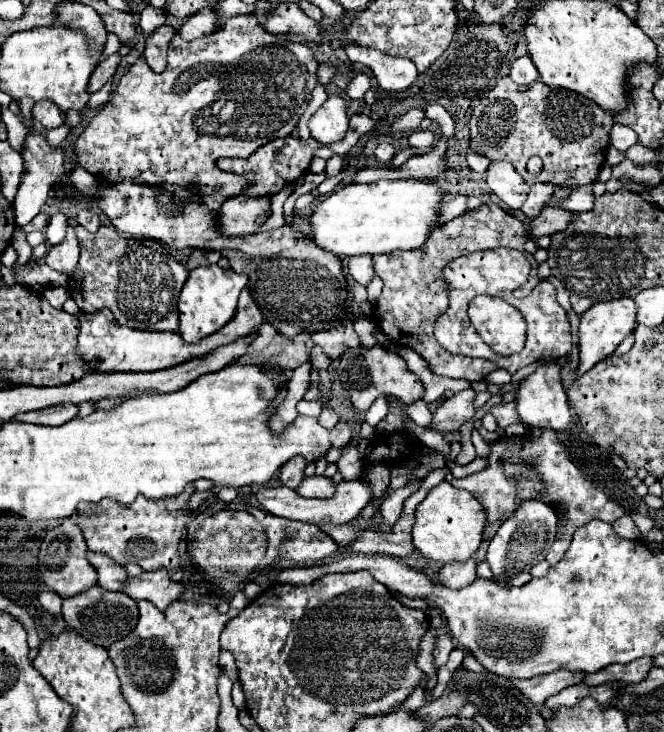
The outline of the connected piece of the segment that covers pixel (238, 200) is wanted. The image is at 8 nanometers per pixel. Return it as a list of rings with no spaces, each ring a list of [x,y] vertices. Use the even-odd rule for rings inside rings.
[[[233,197],[225,199],[217,211],[217,229],[223,235],[249,235],[271,215],[269,199],[251,199],[251,197]]]

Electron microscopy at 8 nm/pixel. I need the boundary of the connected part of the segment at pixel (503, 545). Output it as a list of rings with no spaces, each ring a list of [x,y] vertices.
[[[525,501],[523,505],[519,505],[513,517],[507,519],[497,529],[495,537],[489,543],[485,561],[493,571],[493,581],[503,589],[511,589],[511,583],[501,581],[501,577],[515,577],[523,571],[531,571],[531,567],[541,563],[545,559],[545,553],[549,551],[549,545],[555,541],[555,533],[557,533],[557,515],[549,505],[541,501]]]

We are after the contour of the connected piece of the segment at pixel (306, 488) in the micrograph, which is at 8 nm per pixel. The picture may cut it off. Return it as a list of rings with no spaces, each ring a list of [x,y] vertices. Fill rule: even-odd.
[[[305,477],[303,483],[297,487],[299,495],[315,497],[315,499],[329,499],[335,495],[337,485],[329,477]]]

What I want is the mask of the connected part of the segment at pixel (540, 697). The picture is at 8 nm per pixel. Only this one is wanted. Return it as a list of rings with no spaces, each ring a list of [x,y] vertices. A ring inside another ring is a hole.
[[[555,671],[549,675],[539,675],[539,677],[531,677],[531,679],[515,679],[511,677],[509,683],[521,691],[533,705],[541,707],[543,701],[555,693],[559,693],[561,689],[579,683],[579,677],[583,677],[581,673],[571,673],[571,671]]]

